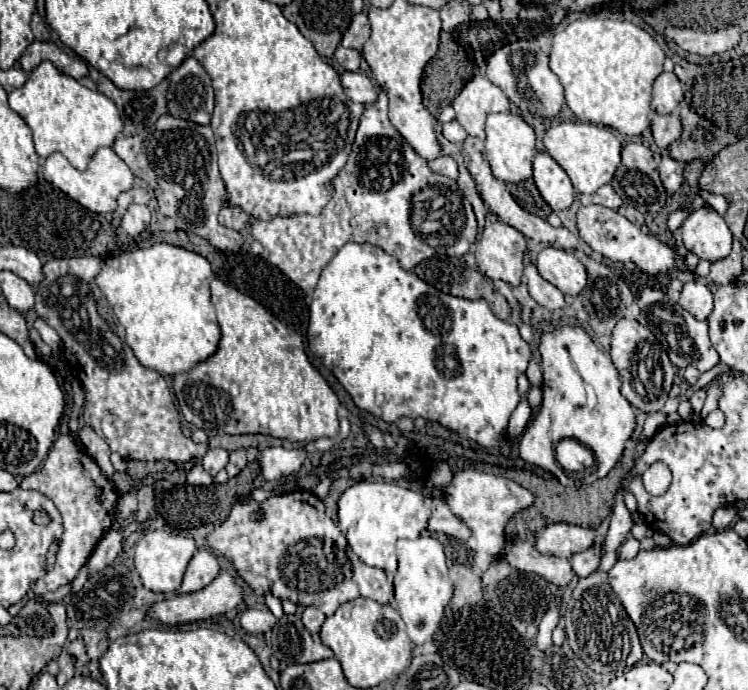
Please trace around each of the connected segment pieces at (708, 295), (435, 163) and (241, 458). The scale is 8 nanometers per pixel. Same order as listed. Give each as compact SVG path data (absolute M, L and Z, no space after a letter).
M688 280L680 294L680 306L696 320L706 320L712 312L712 292L700 280Z
M440 156L440 158L434 158L428 162L430 170L436 172L436 174L442 174L442 176L448 176L448 178L458 178L458 166L456 162L450 158L450 156Z
M242 448L230 452L228 464L226 464L226 472L228 472L228 476L236 476L244 466L246 466L246 452L244 452Z

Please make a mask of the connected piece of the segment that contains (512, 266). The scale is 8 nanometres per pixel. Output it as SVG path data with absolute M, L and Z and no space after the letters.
M498 220L488 224L474 250L478 272L490 280L518 286L522 282L522 254L526 244L526 236L516 228Z

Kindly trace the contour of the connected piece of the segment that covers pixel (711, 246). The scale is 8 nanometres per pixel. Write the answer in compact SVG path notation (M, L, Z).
M696 208L682 224L684 246L702 260L716 262L730 254L732 232L724 218L710 208Z

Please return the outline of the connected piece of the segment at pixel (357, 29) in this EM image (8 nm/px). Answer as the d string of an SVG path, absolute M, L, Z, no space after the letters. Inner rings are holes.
M356 14L340 44L344 48L362 50L362 46L368 42L368 38L370 38L370 22L368 22L368 16L366 14Z

